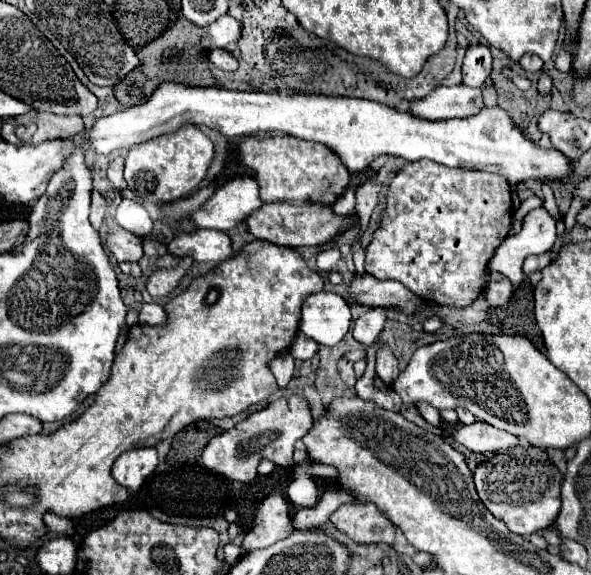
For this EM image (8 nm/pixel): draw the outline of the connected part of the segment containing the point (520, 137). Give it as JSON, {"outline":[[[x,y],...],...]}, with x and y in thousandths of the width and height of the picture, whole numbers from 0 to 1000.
{"outline":[[[277,143],[267,150],[267,157],[254,167],[247,181],[223,184],[213,191],[203,191],[196,198],[176,202],[162,212],[159,226],[152,230],[156,254],[166,268],[186,268],[203,257],[223,257],[227,250],[247,247],[254,240],[284,233],[301,226],[311,216],[332,216],[332,219],[352,219],[359,226],[369,226],[382,240],[409,240],[409,237],[430,237],[440,230],[477,230],[491,233],[511,243],[528,243],[541,247],[555,257],[562,257],[582,282],[582,289],[592,299],[613,299],[633,275],[657,268],[657,271],[677,271],[684,278],[714,278],[724,275],[731,282],[741,282],[758,292],[792,292],[792,296],[819,296],[819,299],[839,299],[853,303],[863,323],[873,323],[876,317],[890,313],[948,313],[948,310],[964,310],[971,306],[971,278],[954,271],[941,257],[914,257],[904,250],[897,240],[887,237],[883,226],[870,219],[863,202],[836,184],[836,188],[819,188],[805,202],[792,202],[782,209],[751,209],[751,212],[731,212],[717,205],[704,205],[694,195],[673,195],[670,188],[616,174],[616,170],[599,170],[599,167],[552,167],[552,163],[450,163],[437,157],[379,157],[379,153],[321,153],[308,146],[291,146]]]}

